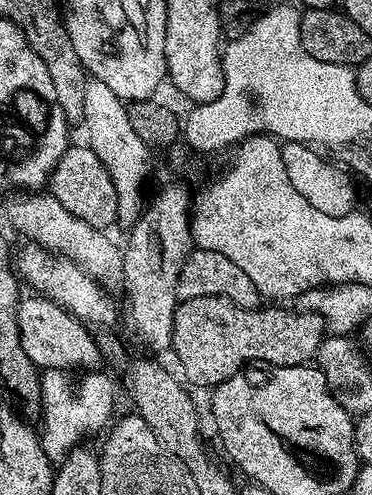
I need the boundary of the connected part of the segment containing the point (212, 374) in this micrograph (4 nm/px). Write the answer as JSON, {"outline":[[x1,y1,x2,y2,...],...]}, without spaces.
{"outline":[[221,296,182,299,175,307,170,344,183,369,182,377,195,386,214,388,248,364,308,365,325,337,321,316,298,308,282,310,279,306,282,305,263,304,257,310,250,310]]}

